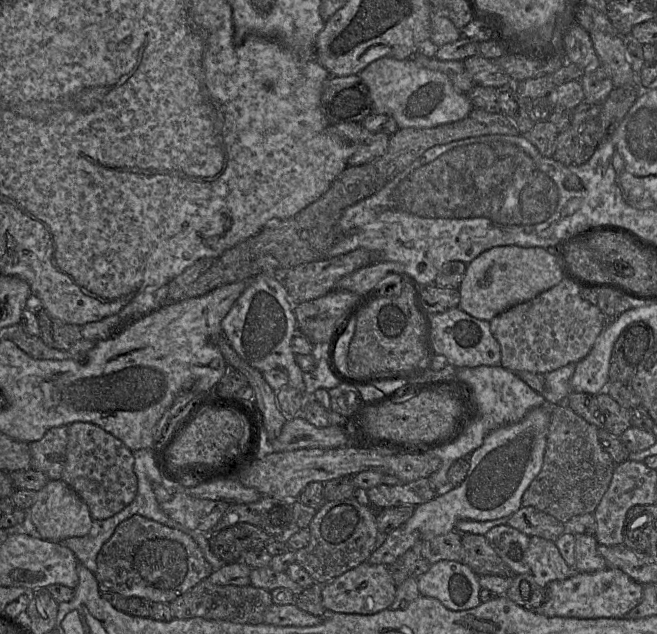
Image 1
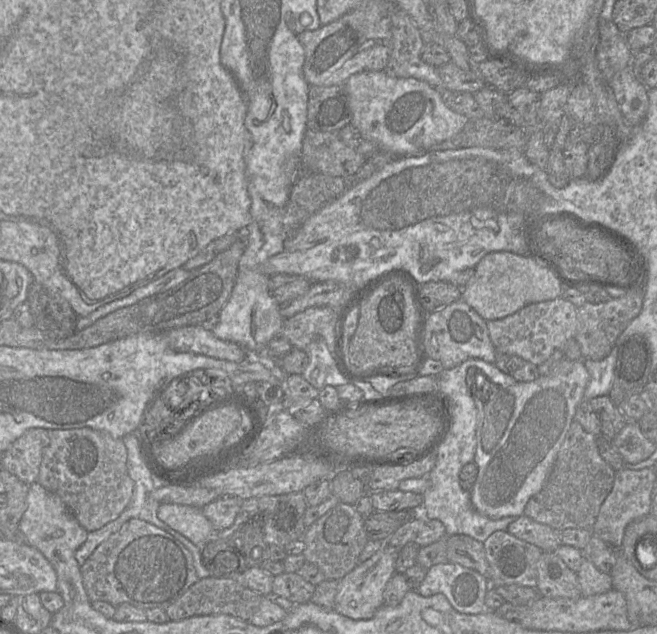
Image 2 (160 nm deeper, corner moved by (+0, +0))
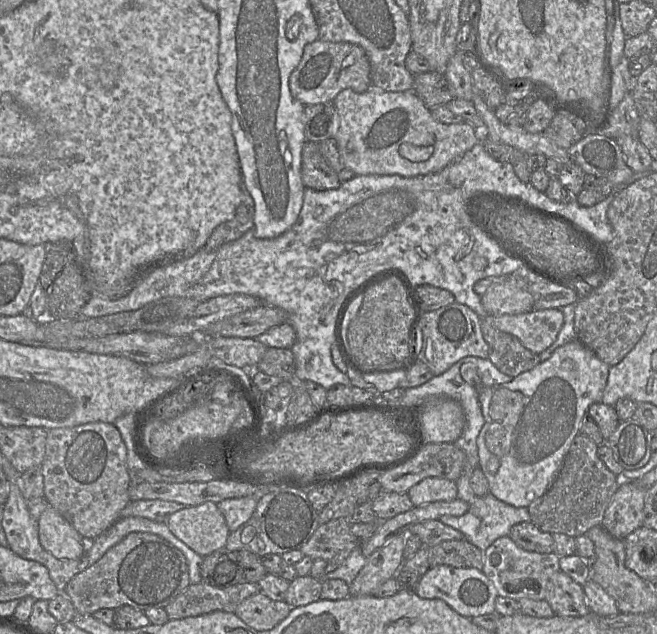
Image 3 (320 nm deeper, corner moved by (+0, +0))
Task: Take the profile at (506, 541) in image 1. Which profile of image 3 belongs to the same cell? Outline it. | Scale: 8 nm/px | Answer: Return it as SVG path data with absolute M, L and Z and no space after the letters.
M509 536L495 540L484 551L482 572L493 583L499 596L519 601L523 598L545 600L549 579L560 570L560 557L554 553L538 553L524 550Z

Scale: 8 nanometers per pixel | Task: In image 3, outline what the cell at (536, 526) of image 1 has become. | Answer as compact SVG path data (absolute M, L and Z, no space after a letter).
M531 521L515 524L511 527L508 536L524 550L538 553L554 552L553 535L540 530Z

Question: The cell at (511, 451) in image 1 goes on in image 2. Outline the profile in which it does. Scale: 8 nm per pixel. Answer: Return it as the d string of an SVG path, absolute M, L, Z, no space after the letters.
M568 358L556 363L548 375L552 379L548 389L552 390L544 390L544 394L517 390L520 403L515 407L500 441L489 452L483 449L481 439L486 393L481 392L480 384L472 384L477 407L476 452L473 462L477 465L478 472L470 490L470 498L473 507L490 519L523 515L528 500L543 488L590 379L583 360Z

